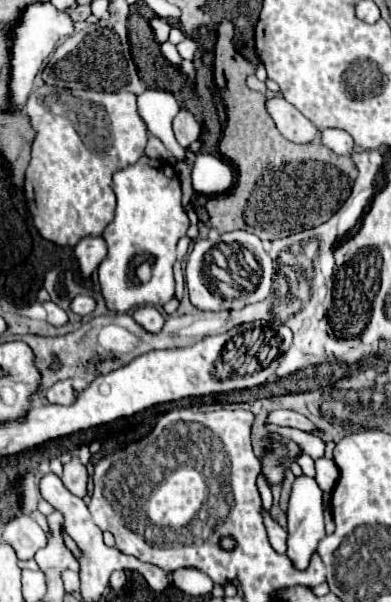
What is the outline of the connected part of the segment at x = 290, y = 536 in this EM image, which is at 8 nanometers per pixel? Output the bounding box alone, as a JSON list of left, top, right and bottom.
[287,476,325,570]

